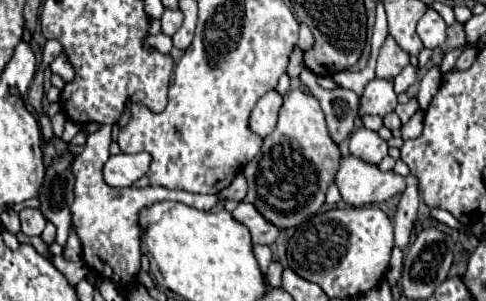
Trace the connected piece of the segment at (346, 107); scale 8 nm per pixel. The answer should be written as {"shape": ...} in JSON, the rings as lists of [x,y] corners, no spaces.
{"shape":[[[302,69],[300,73],[300,81],[312,91],[312,95],[320,101],[322,111],[326,115],[326,123],[328,123],[328,131],[334,137],[336,143],[342,143],[350,131],[354,129],[354,121],[356,121],[356,107],[358,107],[358,95],[350,89],[322,89],[316,83],[316,75],[308,69]]]}

